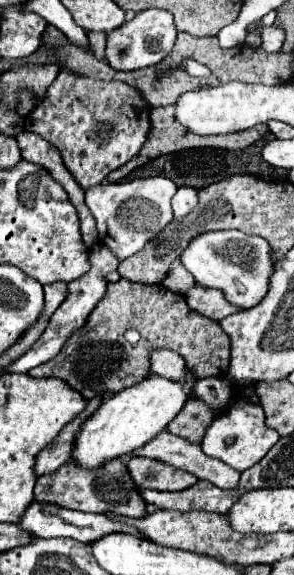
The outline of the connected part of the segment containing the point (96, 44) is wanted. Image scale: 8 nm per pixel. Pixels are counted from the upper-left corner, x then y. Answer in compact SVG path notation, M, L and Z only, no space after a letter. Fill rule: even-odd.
M89 32L87 38L89 38L89 44L91 44L95 56L99 56L99 60L105 62L105 34L103 32Z

